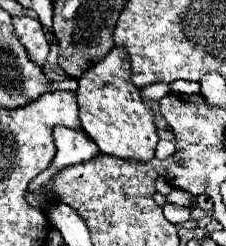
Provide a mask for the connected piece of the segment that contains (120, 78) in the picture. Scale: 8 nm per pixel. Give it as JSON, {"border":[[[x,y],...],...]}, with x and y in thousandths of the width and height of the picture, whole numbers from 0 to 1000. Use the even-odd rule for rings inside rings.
{"border":[[[496,195],[469,236],[345,317],[345,431],[363,520],[434,585],[442,618],[602,659],[681,642],[681,602],[699,585],[681,472],[575,325],[575,260],[549,195]]]}

